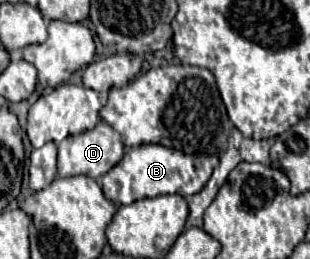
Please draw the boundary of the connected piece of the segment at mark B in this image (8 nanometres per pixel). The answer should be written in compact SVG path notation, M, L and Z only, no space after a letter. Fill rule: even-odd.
M147 144L147 146L129 148L125 156L105 176L101 176L99 182L103 194L115 206L131 204L133 200L141 200L141 198L155 198L161 194L191 196L205 186L217 164L219 164L219 156L211 156L211 154L185 156L183 152L173 152L171 148L161 148L159 144Z

